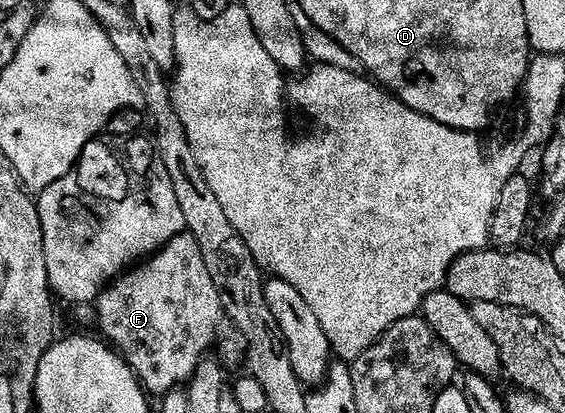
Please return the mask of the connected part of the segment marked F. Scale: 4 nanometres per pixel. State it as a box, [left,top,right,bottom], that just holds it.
[95,233,227,397]

